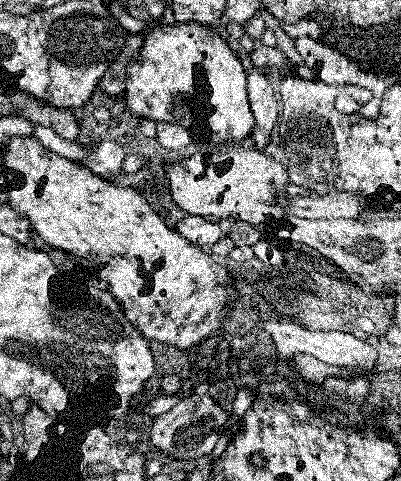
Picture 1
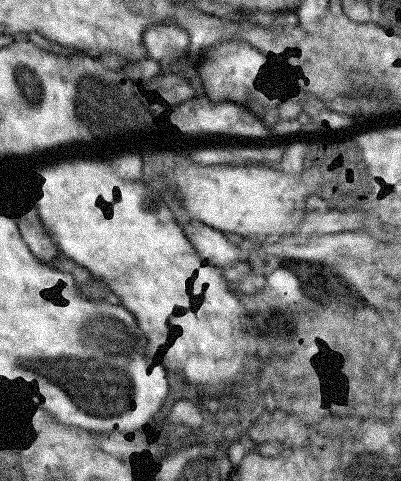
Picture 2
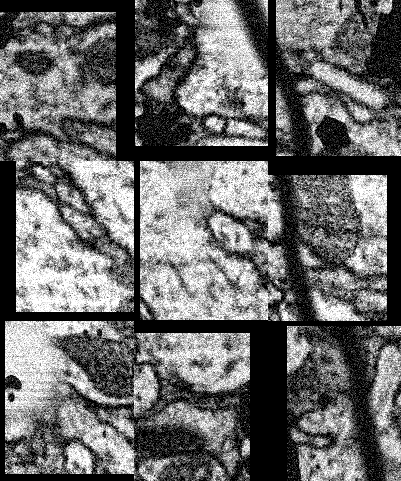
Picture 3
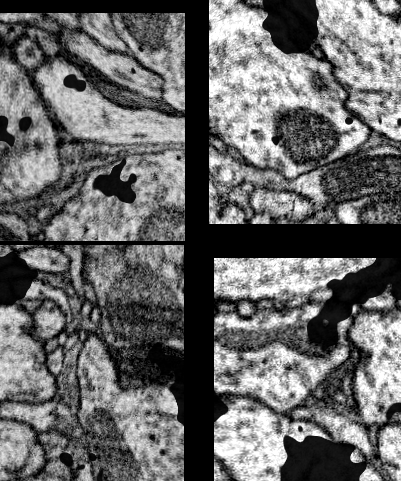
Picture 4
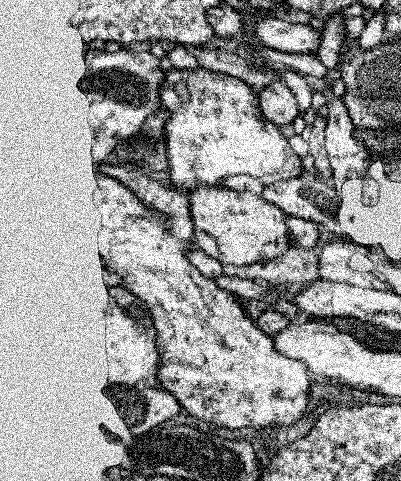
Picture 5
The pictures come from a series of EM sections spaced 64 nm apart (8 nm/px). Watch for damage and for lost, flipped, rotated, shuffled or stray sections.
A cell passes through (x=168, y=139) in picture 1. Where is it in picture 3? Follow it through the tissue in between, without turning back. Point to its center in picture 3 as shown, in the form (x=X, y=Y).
(x=234, y=128)

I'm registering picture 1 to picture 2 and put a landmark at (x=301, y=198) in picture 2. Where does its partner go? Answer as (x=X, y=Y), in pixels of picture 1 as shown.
(x=268, y=181)

